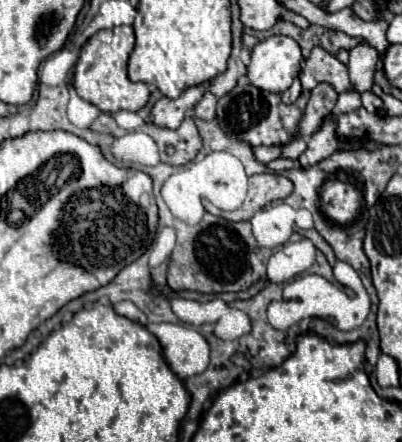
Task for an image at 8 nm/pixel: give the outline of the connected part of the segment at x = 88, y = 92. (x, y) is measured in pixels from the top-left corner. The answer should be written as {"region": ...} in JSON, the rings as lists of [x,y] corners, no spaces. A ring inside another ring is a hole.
{"region":[[[116,26],[112,30],[98,30],[84,46],[82,54],[74,68],[74,88],[80,98],[94,104],[102,112],[118,110],[140,110],[148,102],[148,86],[144,82],[130,82],[126,74],[128,56],[134,48],[134,30],[132,26]]]}

